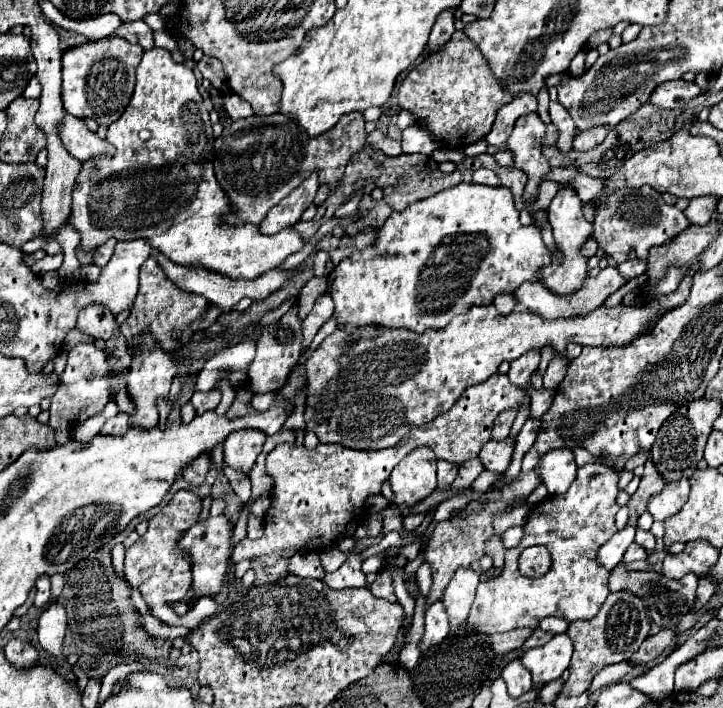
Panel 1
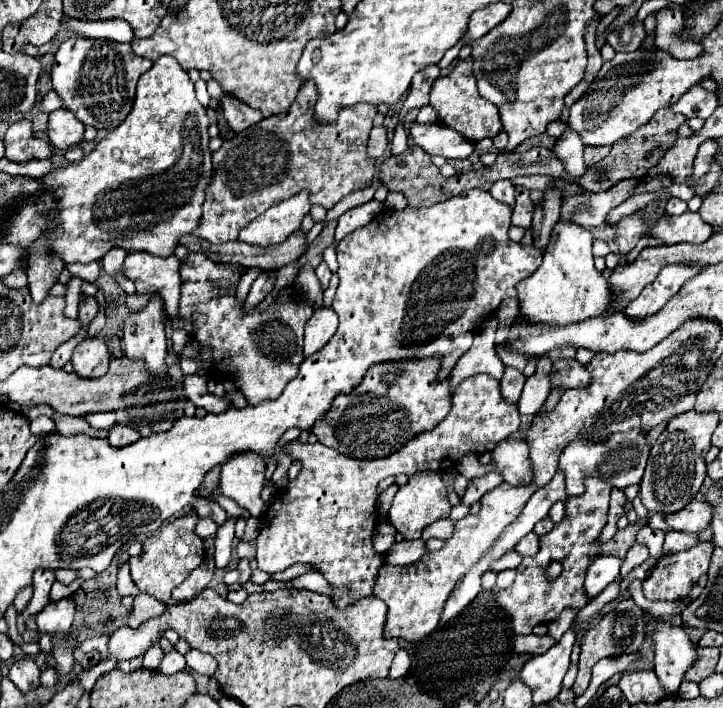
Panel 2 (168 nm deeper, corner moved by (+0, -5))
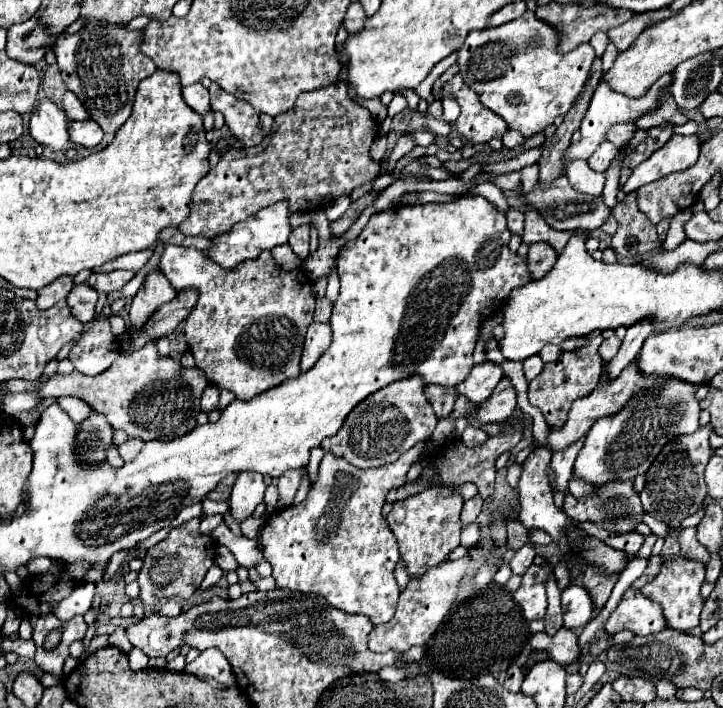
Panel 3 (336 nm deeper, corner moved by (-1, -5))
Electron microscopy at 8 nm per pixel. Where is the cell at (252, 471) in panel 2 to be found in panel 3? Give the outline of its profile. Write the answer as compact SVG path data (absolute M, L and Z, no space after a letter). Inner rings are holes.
M242 471L238 473L238 479L230 493L230 513L236 521L242 521L252 515L258 503L262 503L264 497L264 481L260 473L254 471Z

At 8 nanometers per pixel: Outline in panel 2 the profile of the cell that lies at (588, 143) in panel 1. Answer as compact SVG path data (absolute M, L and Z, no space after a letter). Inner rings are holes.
M585 147L585 163L587 165L595 165L599 163L607 153L611 151L611 147Z

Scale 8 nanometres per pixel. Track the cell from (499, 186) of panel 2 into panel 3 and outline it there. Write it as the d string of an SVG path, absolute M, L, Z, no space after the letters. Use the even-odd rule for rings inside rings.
M508 209L506 211L506 219L508 219L508 229L512 231L512 233L518 233L518 235L522 235L522 225L524 225L524 213L522 211L518 211L518 209Z

